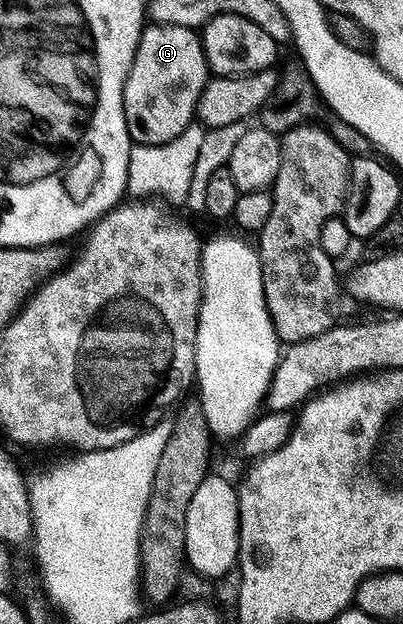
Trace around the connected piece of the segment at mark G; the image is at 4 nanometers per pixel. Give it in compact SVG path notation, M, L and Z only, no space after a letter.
M147 26L139 35L133 66L123 83L127 133L137 144L164 144L196 119L199 95L209 79L200 33L194 28Z

